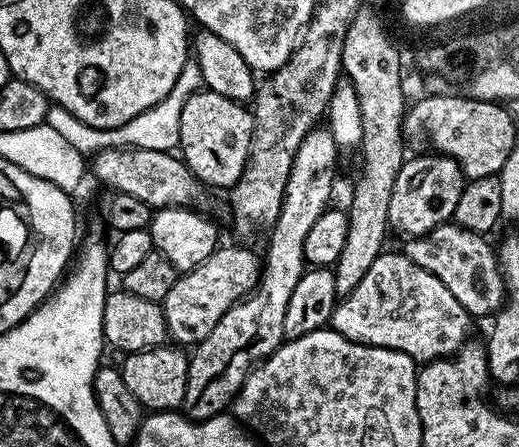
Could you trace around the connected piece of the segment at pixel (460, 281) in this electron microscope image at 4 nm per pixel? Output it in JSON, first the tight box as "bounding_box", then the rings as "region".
{"bounding_box":[403,224,503,315],"region":[[[442,224],[434,227],[428,234],[406,241],[403,250],[412,262],[419,264],[419,268],[430,270],[449,289],[451,296],[459,300],[466,314],[492,315],[495,310],[493,290],[500,291],[503,283],[494,247],[489,247],[485,240],[482,235],[465,230],[462,226]]]}

